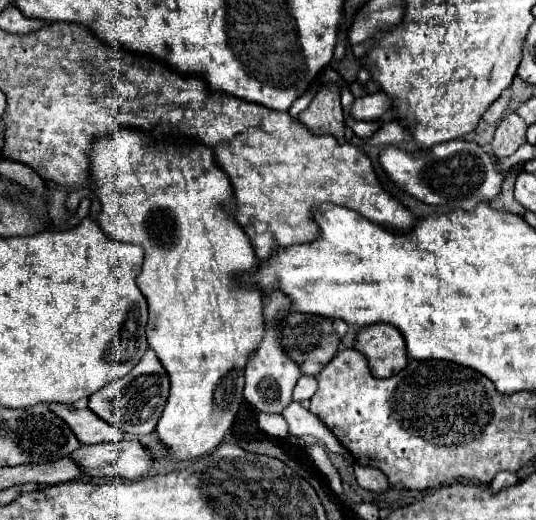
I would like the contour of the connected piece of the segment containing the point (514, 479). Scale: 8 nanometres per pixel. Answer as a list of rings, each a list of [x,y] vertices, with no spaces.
[[[502,470],[502,472],[498,472],[496,478],[492,480],[490,488],[492,488],[492,490],[502,490],[502,488],[514,486],[514,484],[518,484],[518,482],[520,482],[520,478],[518,478],[516,472],[506,472],[506,470]]]

